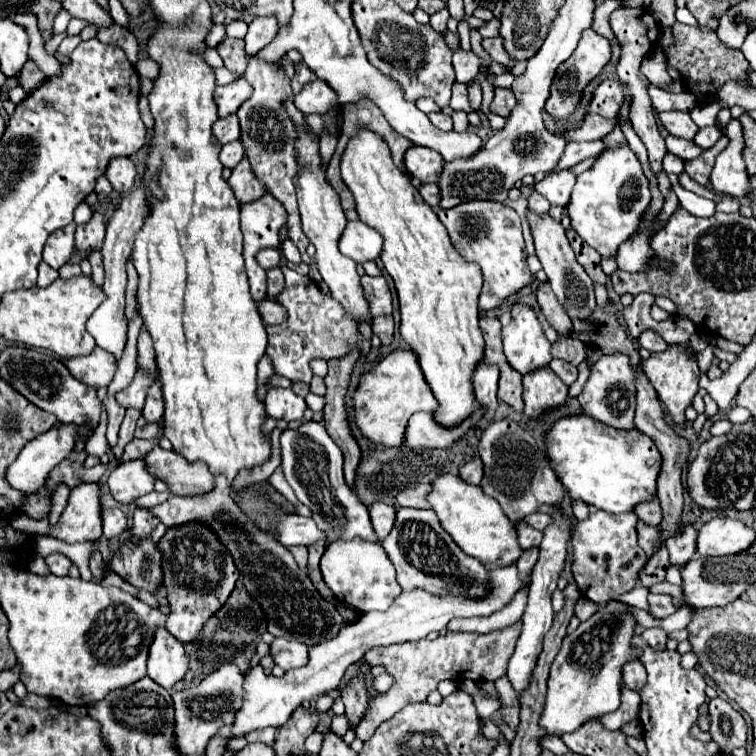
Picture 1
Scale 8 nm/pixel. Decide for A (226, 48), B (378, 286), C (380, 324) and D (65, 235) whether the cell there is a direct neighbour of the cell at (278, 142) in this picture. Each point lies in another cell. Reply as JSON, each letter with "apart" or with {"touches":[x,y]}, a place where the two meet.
{"A":{"touches":[246,66]},"B":"apart","C":"apart","D":"apart"}

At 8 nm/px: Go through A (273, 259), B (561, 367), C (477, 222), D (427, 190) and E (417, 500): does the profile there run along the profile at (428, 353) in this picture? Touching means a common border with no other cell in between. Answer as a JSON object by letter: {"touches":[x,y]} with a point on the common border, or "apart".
{"A":"apart","B":"apart","C":{"touches":[465,258]},"D":{"touches":[425,201]},"E":"apart"}

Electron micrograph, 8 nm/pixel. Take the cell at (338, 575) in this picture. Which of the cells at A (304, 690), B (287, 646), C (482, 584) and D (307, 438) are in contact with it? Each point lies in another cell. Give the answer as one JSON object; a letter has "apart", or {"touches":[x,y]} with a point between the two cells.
{"A":{"touches":[382,611]},"B":"apart","C":{"touches":[392,565]},"D":{"touches":[353,539]}}

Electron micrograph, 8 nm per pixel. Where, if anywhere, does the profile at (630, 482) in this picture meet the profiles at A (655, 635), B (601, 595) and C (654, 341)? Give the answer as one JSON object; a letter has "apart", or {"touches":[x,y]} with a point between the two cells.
{"A":"apart","B":{"touches":[615,513]},"C":"apart"}

